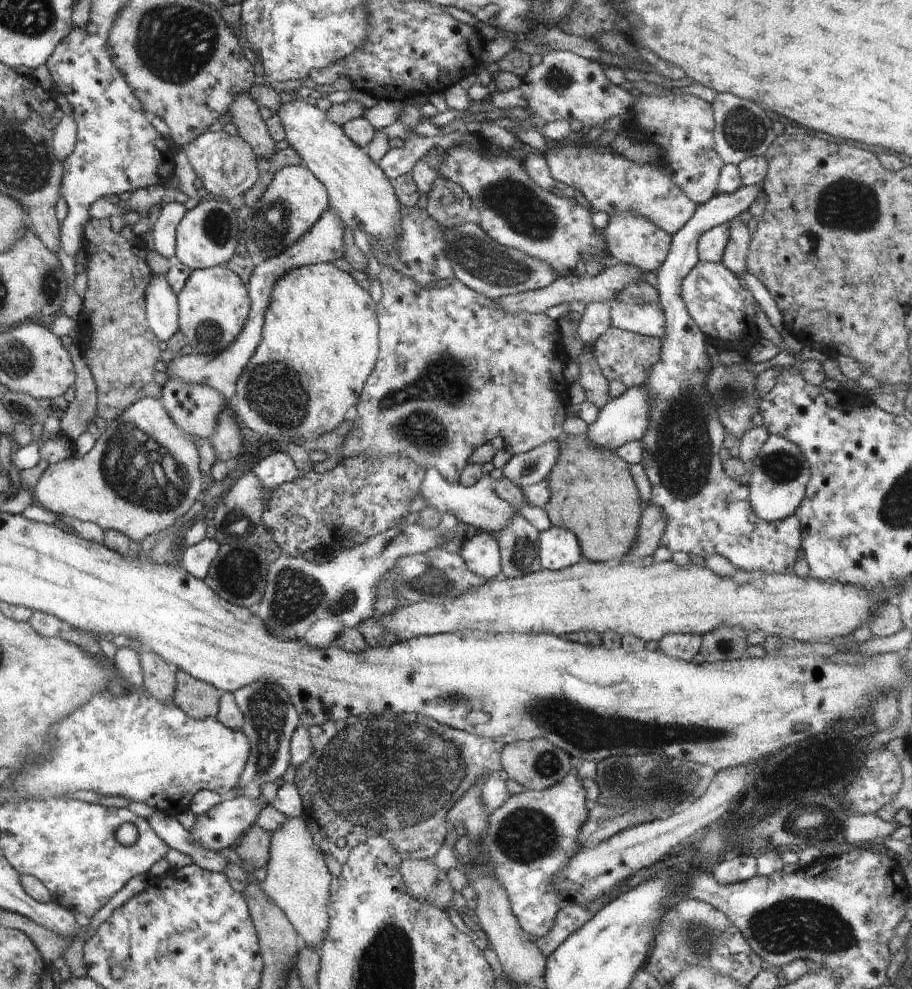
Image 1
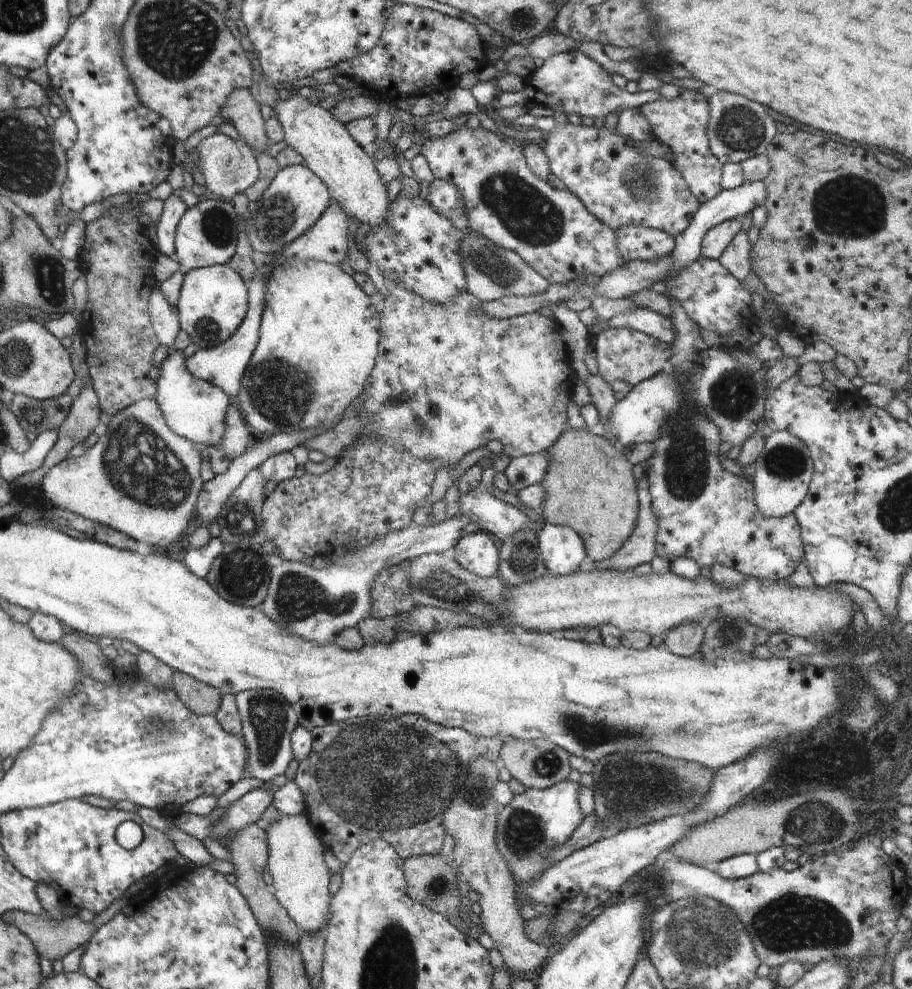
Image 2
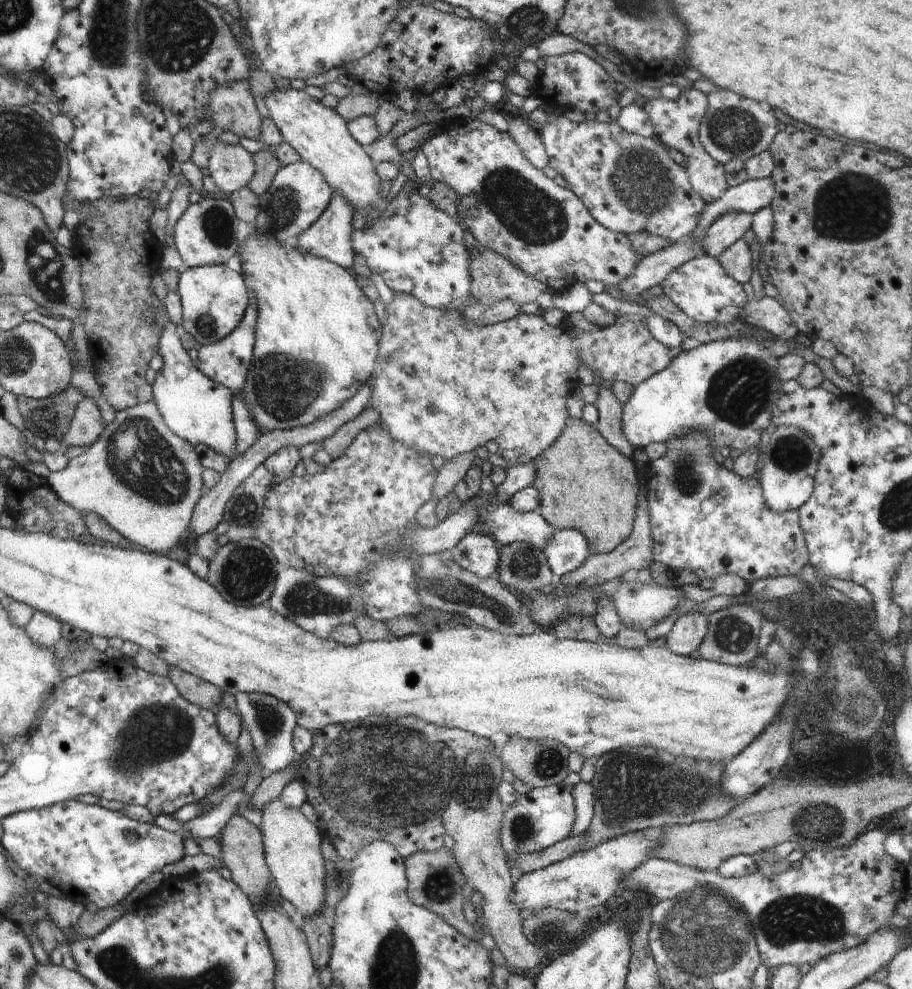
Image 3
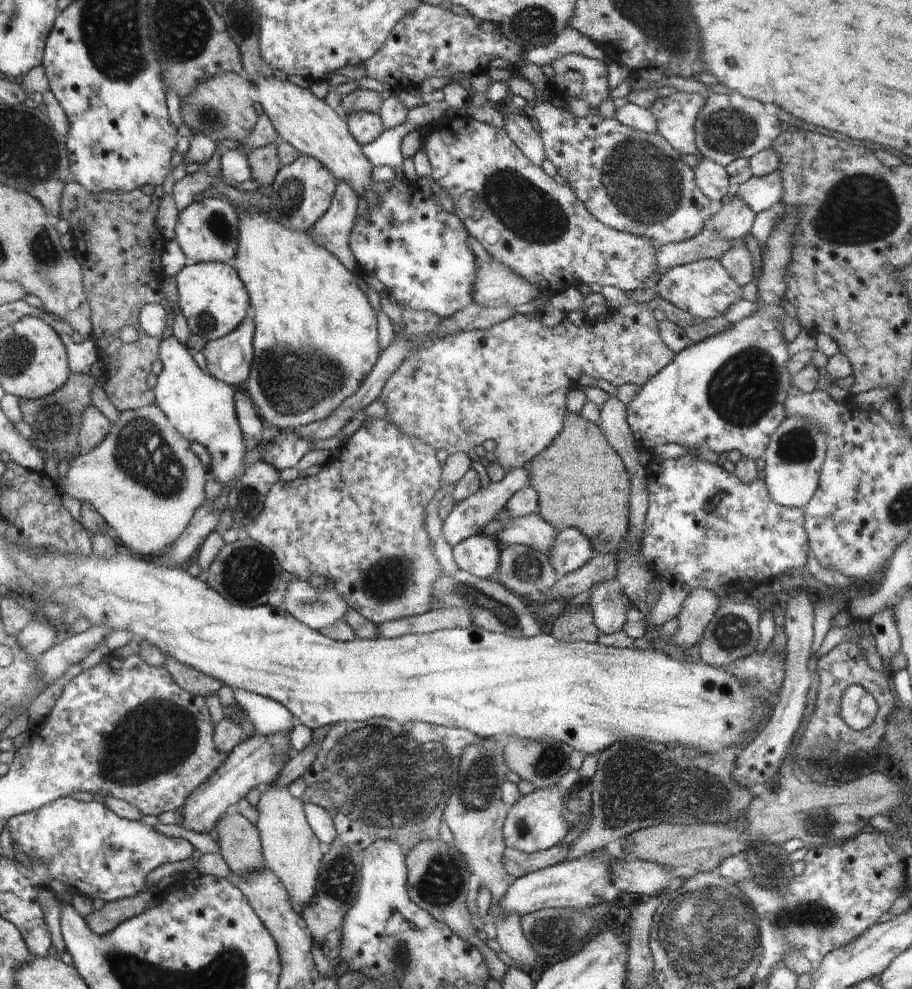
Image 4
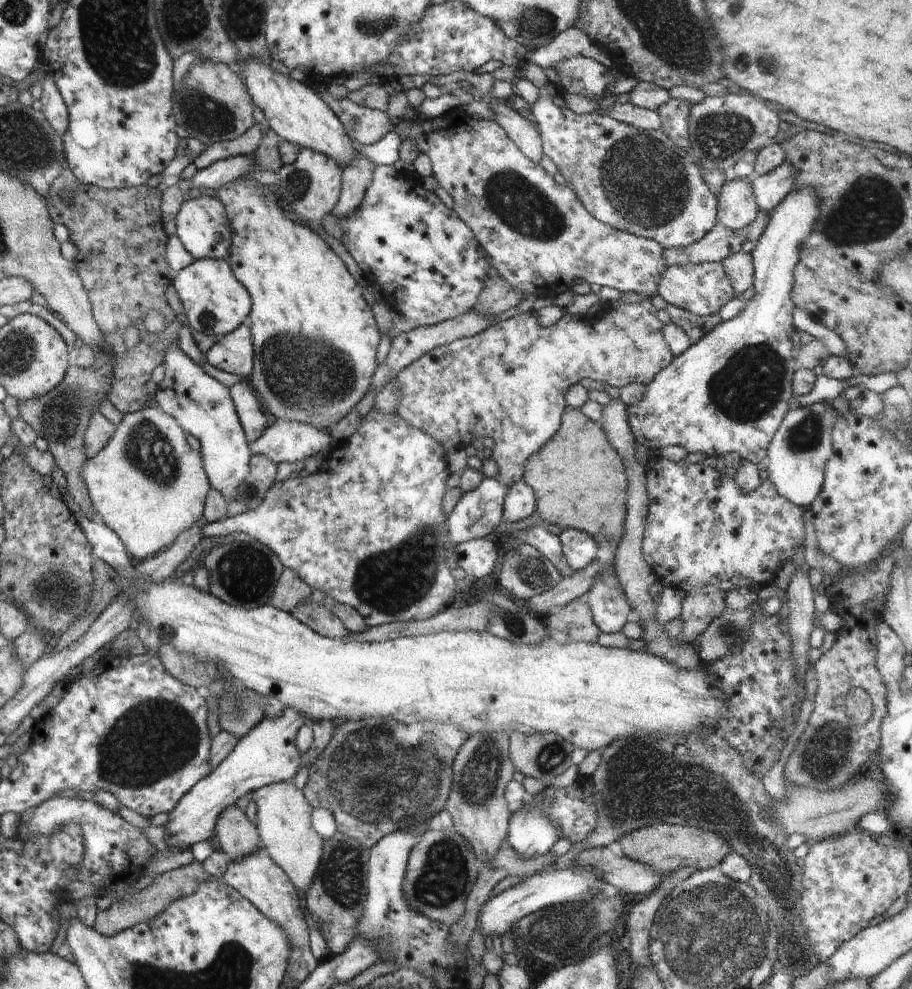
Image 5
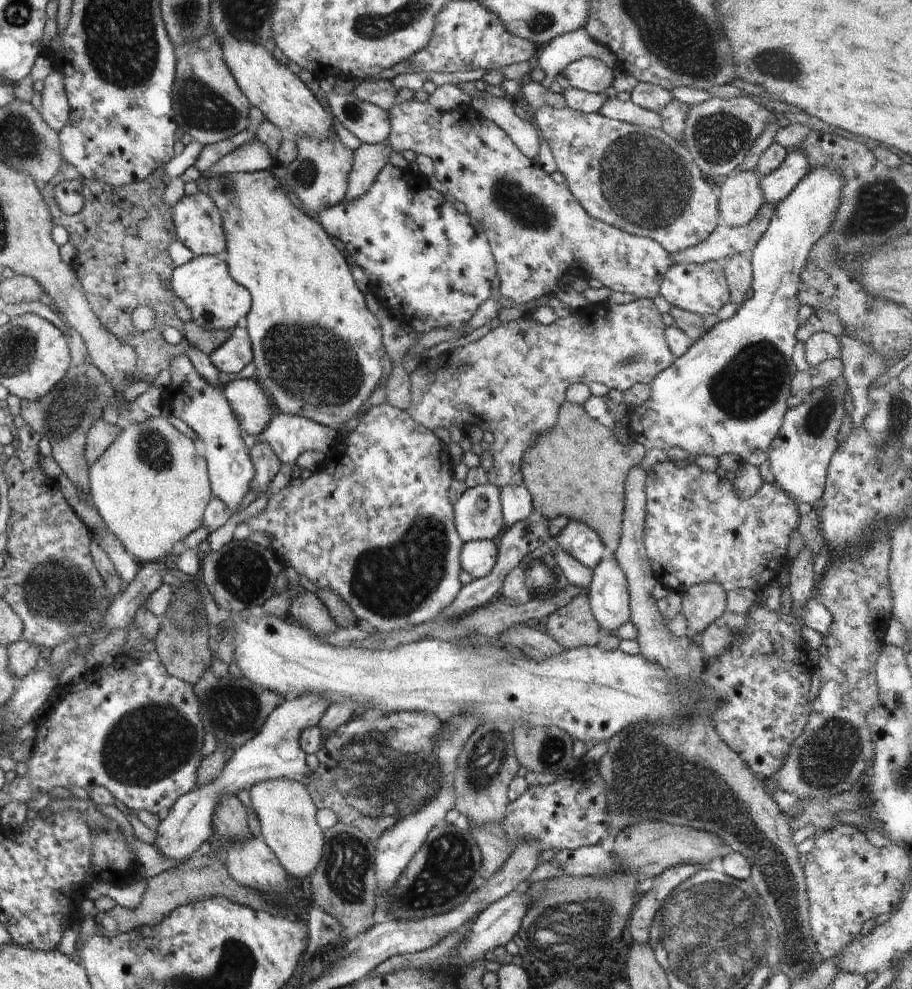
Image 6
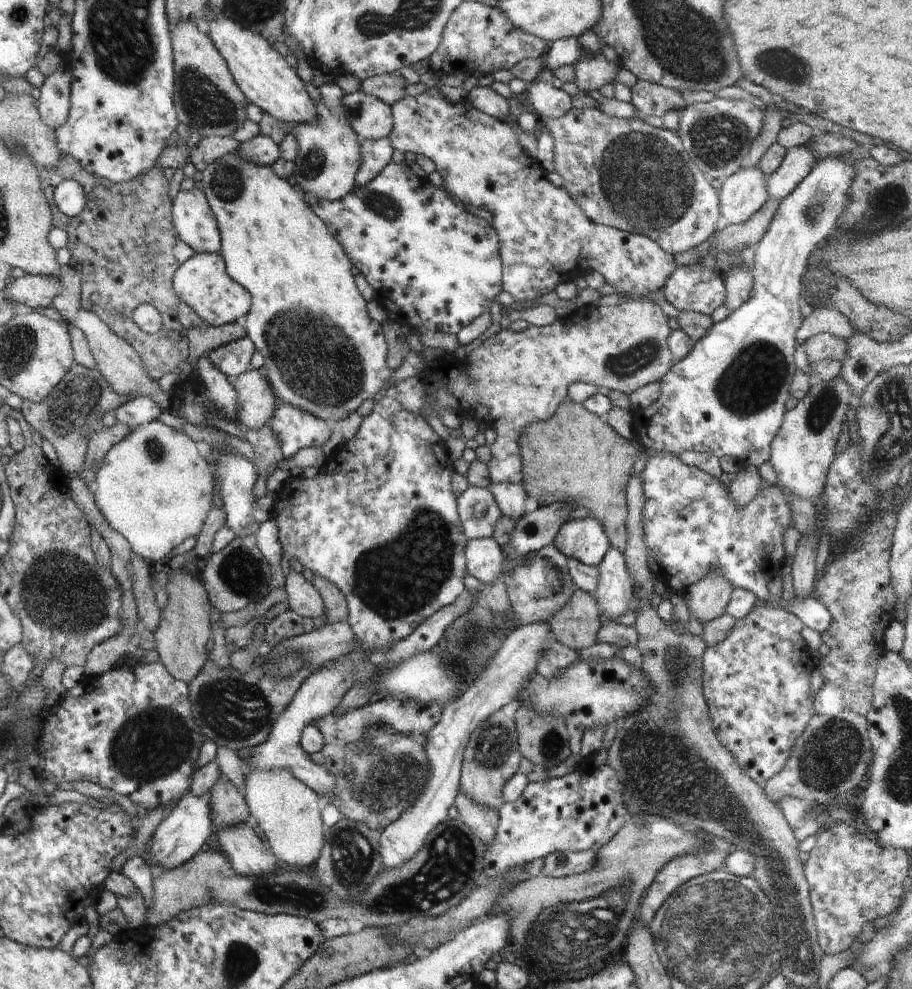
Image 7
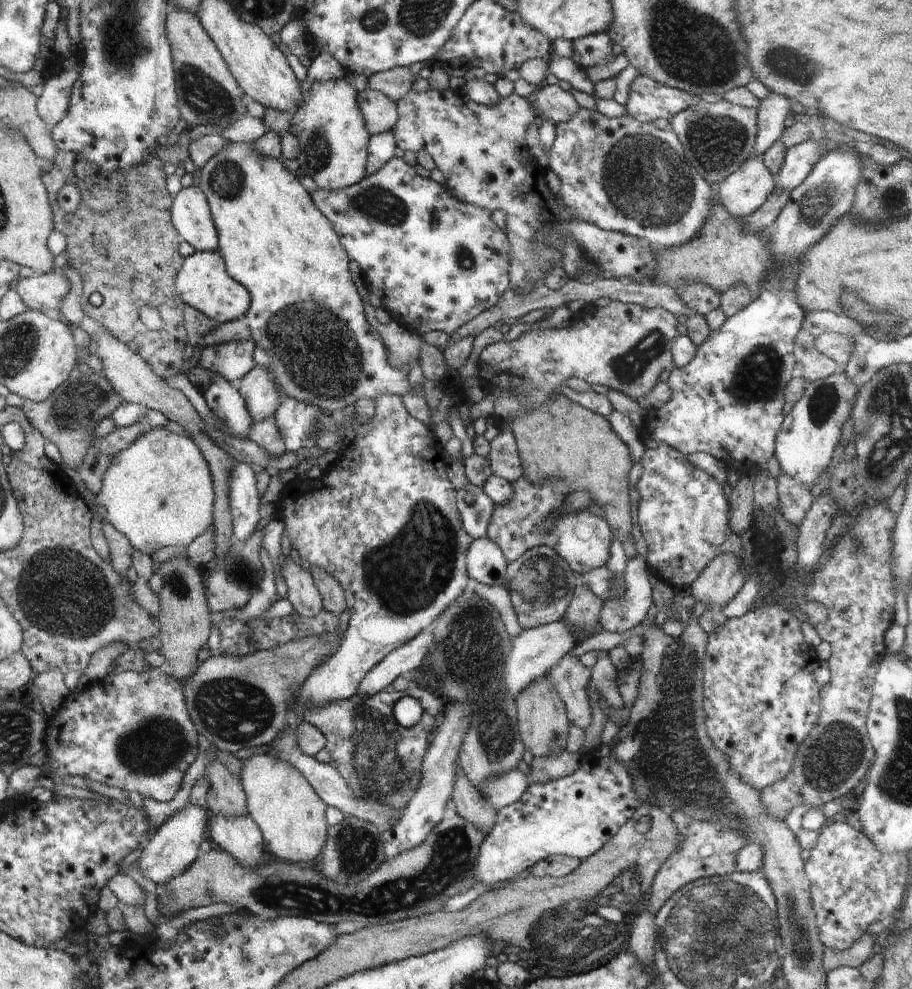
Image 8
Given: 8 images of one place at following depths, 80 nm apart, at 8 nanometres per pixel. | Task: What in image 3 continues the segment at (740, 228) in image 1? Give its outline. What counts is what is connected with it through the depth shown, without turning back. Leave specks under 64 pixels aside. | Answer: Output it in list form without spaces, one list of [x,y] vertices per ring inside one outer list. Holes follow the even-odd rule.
[[[744,238],[738,239],[734,244],[731,244],[717,259],[720,261],[722,268],[736,282],[740,284],[749,282],[753,268],[752,257],[750,255],[750,247]]]

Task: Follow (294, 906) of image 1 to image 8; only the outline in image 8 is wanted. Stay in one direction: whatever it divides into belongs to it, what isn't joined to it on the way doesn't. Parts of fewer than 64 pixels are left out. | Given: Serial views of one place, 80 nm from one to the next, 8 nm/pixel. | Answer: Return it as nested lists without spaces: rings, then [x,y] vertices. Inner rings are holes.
[[[269,753],[252,754],[240,760],[239,774],[247,795],[247,813],[262,830],[269,853],[289,863],[310,862],[318,859],[326,840],[327,804],[315,791],[309,780],[288,761],[277,759]]]

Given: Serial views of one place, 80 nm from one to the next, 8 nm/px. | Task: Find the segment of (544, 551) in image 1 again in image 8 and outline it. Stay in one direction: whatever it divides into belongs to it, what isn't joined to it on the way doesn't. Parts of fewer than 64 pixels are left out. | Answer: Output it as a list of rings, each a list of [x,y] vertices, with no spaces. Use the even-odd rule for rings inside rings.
[[[522,475],[512,484],[513,495],[505,503],[495,506],[487,526],[487,537],[500,547],[509,563],[514,562],[527,550],[540,545],[550,547],[554,552],[557,552],[558,556],[563,558],[577,575],[585,575],[592,569],[597,569],[607,564],[611,551],[611,540],[614,536],[610,525],[604,517],[596,516],[584,507],[580,507],[571,513],[566,511],[564,500],[572,492],[569,492],[569,486],[560,477],[544,477],[535,483],[531,483]]]

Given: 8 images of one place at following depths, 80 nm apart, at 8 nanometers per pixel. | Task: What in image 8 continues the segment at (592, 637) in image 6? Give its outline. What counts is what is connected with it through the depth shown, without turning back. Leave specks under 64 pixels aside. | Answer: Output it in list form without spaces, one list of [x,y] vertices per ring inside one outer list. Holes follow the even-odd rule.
[[[580,584],[576,587],[562,620],[570,623],[577,631],[582,631],[583,636],[588,638],[598,628],[599,614],[603,604],[604,601],[599,596],[596,596],[586,585]]]

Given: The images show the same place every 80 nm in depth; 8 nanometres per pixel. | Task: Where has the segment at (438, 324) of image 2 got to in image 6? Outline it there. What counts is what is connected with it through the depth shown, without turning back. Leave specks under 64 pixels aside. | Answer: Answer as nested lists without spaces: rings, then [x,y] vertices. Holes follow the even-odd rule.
[[[637,298],[632,300],[632,302],[627,304],[615,305],[609,304],[608,310],[611,314],[608,314],[606,306],[592,306],[588,310],[596,310],[594,314],[590,314],[588,318],[584,316],[578,316],[578,314],[570,313],[566,318],[558,317],[556,322],[544,326],[532,318],[524,317],[521,320],[510,320],[508,323],[501,323],[494,330],[489,330],[488,334],[483,336],[478,341],[470,343],[464,347],[453,347],[451,350],[443,352],[438,358],[424,359],[413,373],[410,373],[411,378],[411,403],[409,406],[410,416],[418,423],[423,424],[429,431],[434,432],[436,428],[446,428],[448,429],[450,424],[456,424],[465,431],[467,426],[476,425],[480,430],[492,432],[494,435],[494,443],[491,447],[491,453],[493,454],[493,465],[492,468],[487,472],[489,482],[496,485],[500,489],[506,485],[522,485],[523,476],[521,473],[521,460],[524,451],[529,447],[529,444],[536,438],[536,435],[540,433],[549,431],[553,424],[556,422],[560,407],[565,401],[565,394],[567,388],[571,384],[576,383],[586,383],[590,382],[601,382],[608,386],[609,389],[616,389],[619,391],[627,391],[631,386],[638,383],[651,384],[651,382],[662,372],[666,370],[668,366],[675,361],[675,356],[671,353],[669,349],[665,330],[666,326],[662,323],[661,313],[654,304],[653,299],[641,299]]]

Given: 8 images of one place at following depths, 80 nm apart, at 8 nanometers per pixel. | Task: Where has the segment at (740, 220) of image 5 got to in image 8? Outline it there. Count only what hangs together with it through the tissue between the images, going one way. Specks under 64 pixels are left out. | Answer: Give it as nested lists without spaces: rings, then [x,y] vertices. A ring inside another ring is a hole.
[[[763,155],[750,156],[720,183],[718,201],[744,219],[766,202],[775,186],[776,178],[764,164]]]

